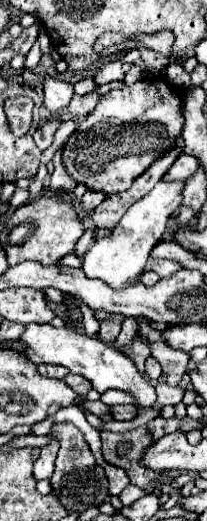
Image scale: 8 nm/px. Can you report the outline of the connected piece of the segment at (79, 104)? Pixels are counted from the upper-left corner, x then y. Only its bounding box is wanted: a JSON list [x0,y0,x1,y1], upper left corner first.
[69,81,125,122]

